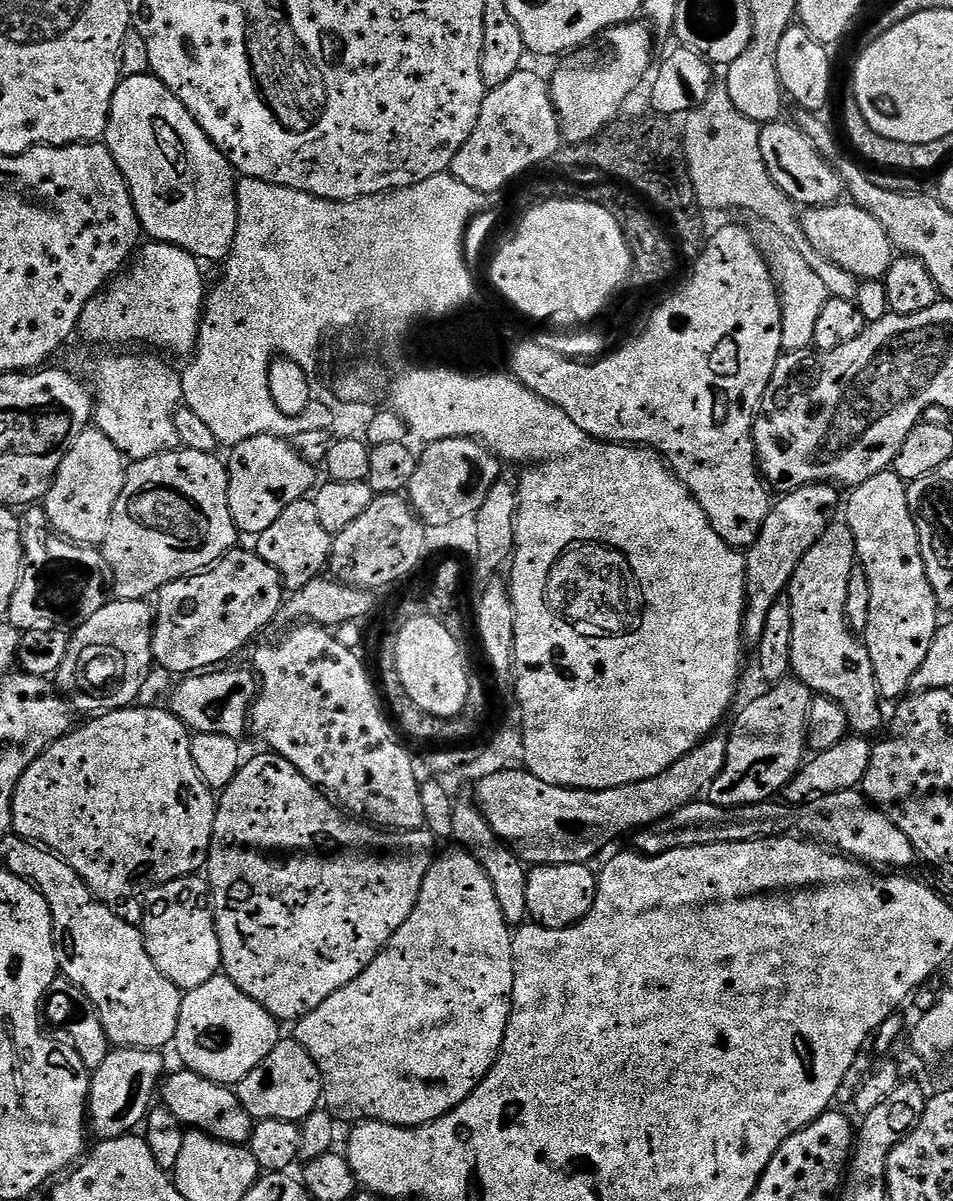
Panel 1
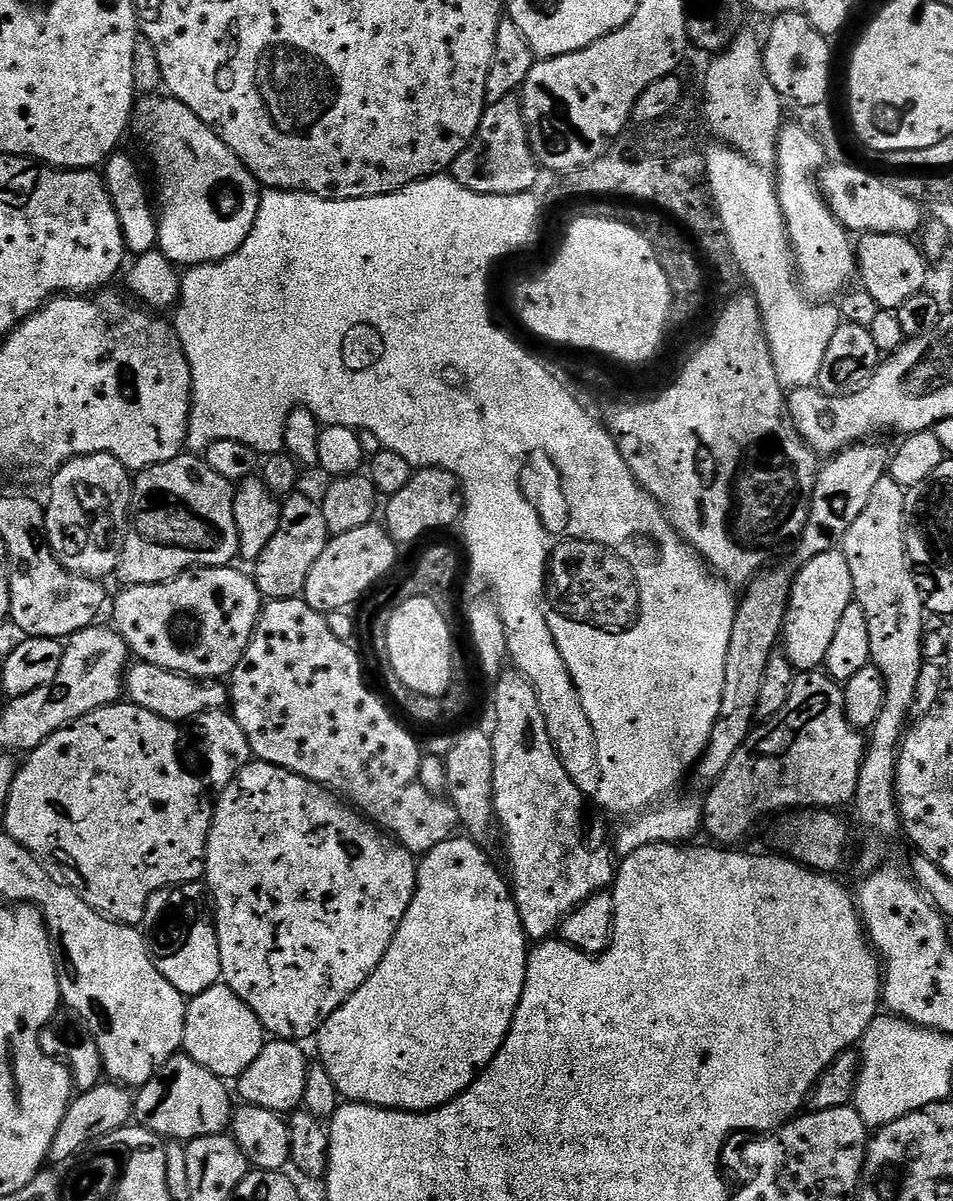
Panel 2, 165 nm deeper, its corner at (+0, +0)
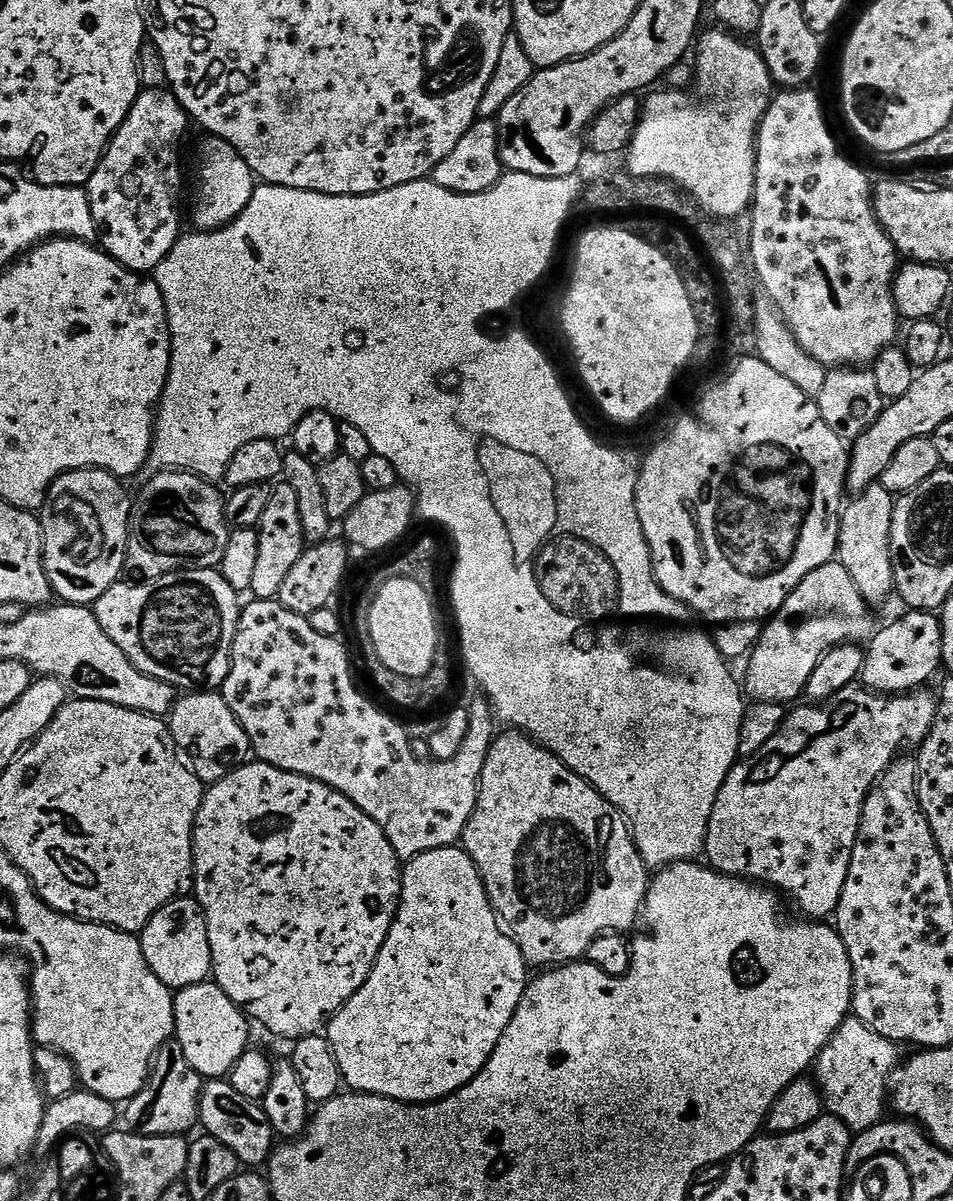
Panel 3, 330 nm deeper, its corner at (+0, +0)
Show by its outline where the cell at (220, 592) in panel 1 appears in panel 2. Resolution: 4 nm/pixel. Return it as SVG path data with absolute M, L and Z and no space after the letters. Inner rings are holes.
M225 566L223 568L191 568L189 572L184 572L181 576L175 576L173 580L167 580L161 584L134 584L124 586L119 589L121 592L117 594L116 601L112 604L112 620L120 636L128 643L129 653L137 661L153 664L154 666L162 666L168 672L180 672L183 676L194 676L201 680L215 680L217 678L231 677L234 666L238 666L238 658L242 658L242 654L246 650L246 646L252 637L254 626L260 617L262 607L262 597L260 591L256 589L256 581L251 575L248 576L244 572L239 572L236 566Z

